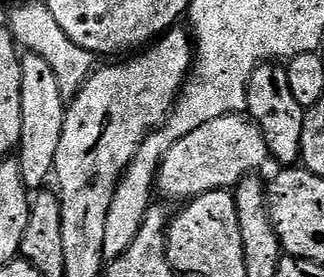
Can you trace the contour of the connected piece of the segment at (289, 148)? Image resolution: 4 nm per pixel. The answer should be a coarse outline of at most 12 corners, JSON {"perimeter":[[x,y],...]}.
{"perimeter":[[276,61],[248,82],[247,114],[269,156],[301,162],[305,108]]}

